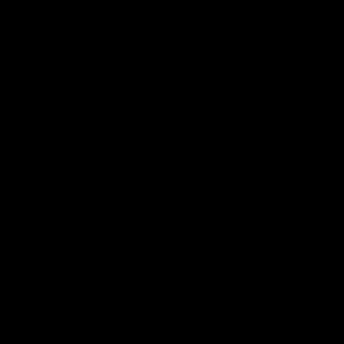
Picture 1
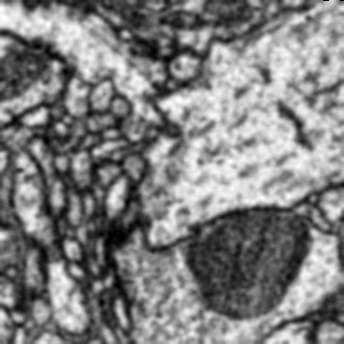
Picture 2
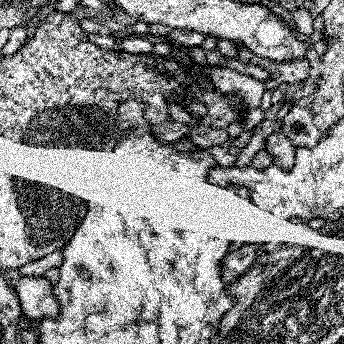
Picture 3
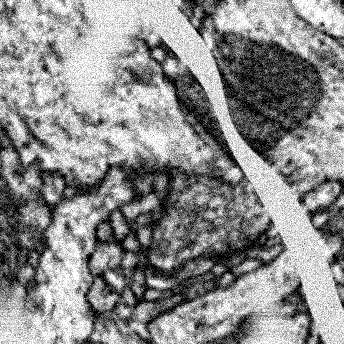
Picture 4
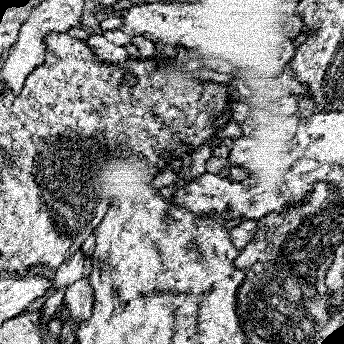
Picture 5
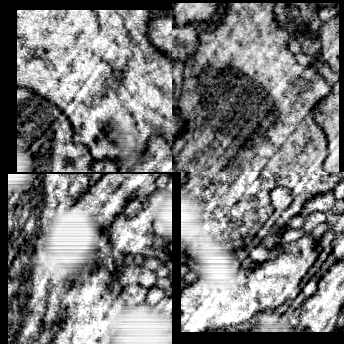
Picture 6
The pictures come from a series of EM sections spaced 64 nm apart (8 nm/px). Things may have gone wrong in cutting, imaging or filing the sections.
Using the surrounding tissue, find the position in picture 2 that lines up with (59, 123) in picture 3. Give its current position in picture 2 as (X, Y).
(219, 288)

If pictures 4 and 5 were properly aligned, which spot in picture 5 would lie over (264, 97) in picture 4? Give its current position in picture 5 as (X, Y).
(72, 179)

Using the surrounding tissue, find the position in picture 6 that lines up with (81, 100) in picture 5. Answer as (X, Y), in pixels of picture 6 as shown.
(281, 165)

